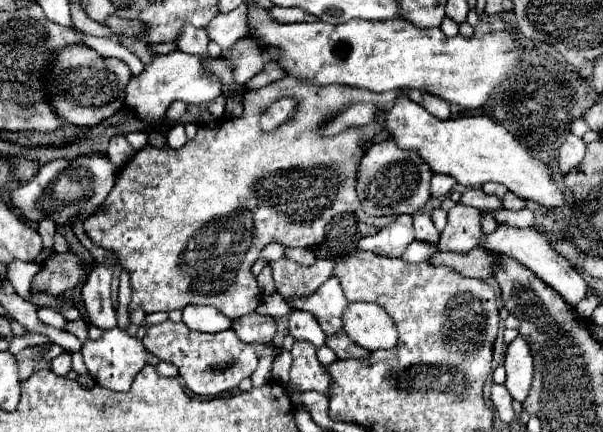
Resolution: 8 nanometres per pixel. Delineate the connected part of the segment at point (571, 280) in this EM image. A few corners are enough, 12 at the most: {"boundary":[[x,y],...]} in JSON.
{"boundary":[[498,223],[480,247],[508,255],[576,307],[582,275],[534,229]]}

